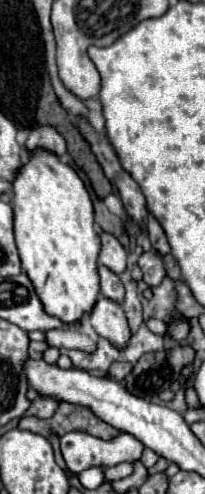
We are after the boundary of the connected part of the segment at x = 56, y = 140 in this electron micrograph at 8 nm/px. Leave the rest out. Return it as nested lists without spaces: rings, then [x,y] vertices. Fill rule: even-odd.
[[[41,125],[41,127],[31,129],[25,147],[27,147],[29,151],[35,149],[35,147],[43,147],[43,149],[53,151],[53,153],[59,155],[59,157],[61,157],[63,153],[67,153],[67,145],[65,145],[63,135],[61,135],[55,127],[51,127],[51,125]]]

